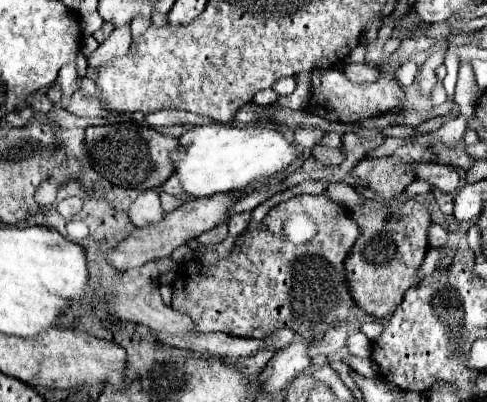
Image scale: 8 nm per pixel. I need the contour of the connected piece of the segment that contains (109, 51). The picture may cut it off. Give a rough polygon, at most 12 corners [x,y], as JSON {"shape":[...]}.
{"shape":[[119,26],[89,56],[101,66],[125,56],[131,46],[131,28]]}

